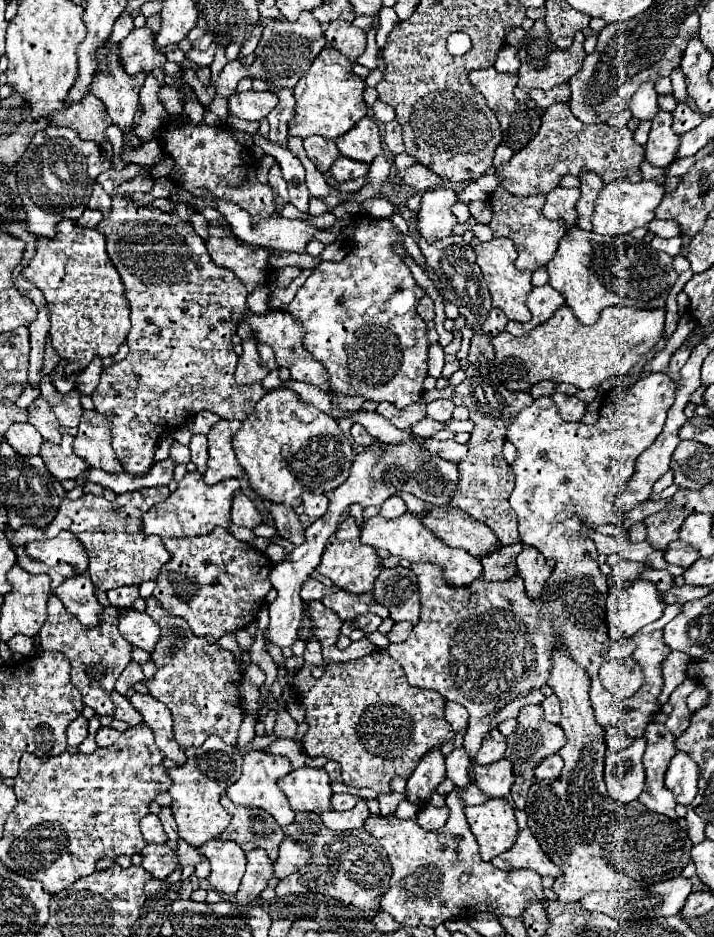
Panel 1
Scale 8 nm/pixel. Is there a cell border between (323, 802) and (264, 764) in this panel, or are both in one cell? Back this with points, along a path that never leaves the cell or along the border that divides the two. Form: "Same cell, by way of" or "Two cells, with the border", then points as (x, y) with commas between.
Two cells, with the border (294, 770), (288, 775), (281, 777), (278, 780), (278, 786), (285, 792), (293, 811), (296, 812)

